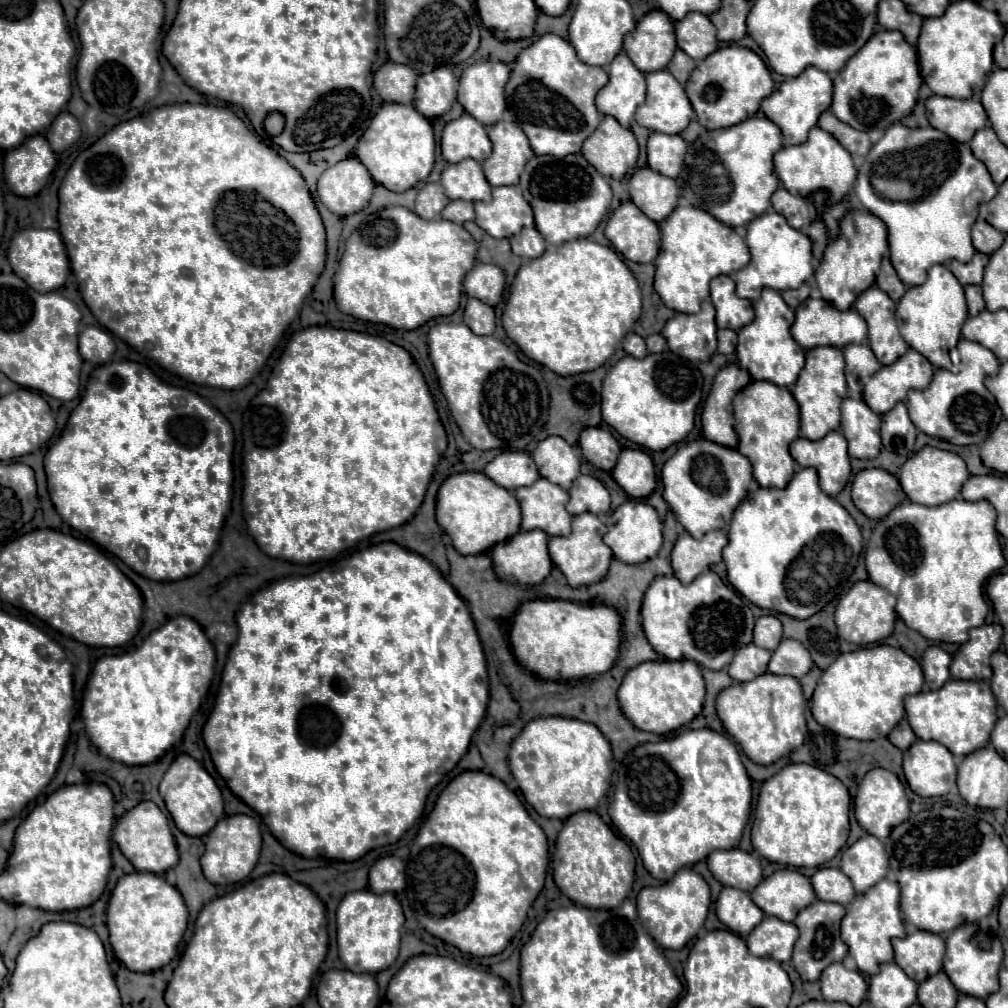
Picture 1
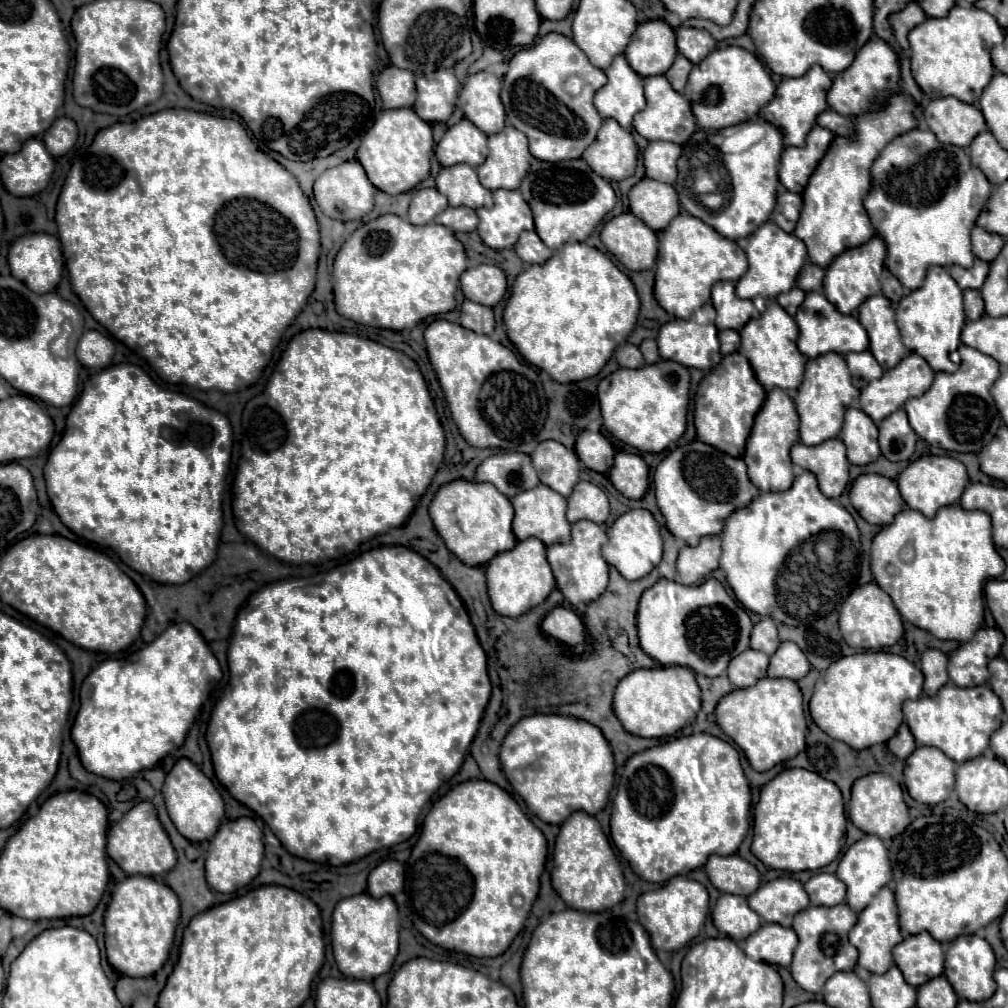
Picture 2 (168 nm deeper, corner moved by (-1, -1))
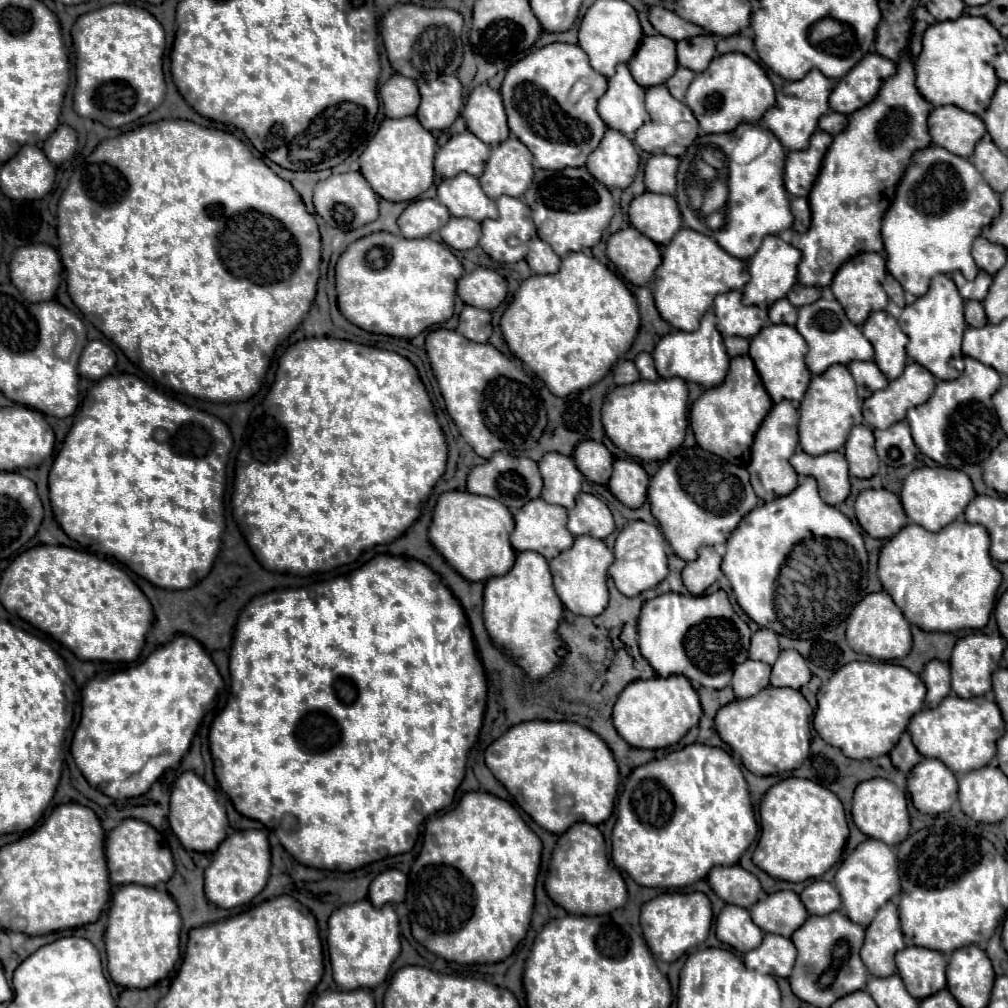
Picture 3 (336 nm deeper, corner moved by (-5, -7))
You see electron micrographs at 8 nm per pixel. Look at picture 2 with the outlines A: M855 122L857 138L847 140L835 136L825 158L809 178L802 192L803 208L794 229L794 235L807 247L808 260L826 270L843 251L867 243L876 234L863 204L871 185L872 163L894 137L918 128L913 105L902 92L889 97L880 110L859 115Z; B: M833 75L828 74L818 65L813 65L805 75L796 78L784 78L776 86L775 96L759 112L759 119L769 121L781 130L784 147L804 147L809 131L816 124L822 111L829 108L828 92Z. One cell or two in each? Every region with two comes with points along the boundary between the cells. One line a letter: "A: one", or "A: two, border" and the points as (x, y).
A: one
B: one

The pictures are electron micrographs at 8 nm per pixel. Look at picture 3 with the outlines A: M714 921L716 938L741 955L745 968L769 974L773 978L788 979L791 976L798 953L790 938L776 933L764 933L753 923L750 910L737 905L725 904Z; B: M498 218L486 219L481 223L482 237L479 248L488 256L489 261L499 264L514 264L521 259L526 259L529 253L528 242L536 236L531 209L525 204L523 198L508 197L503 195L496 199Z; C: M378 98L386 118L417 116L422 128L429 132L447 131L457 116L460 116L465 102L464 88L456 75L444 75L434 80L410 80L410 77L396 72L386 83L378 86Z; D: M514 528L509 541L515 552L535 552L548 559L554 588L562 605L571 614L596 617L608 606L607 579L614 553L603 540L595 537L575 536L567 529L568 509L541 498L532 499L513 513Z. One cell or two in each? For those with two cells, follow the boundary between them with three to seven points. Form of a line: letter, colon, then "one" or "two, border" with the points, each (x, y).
A: two, border (764, 933), (761, 937), (761, 942), (756, 947), (741, 955)
B: one
C: two, border (416, 80), (415, 83), (420, 96), (416, 115)
D: two, border (576, 538), (568, 548), (561, 550), (548, 560)

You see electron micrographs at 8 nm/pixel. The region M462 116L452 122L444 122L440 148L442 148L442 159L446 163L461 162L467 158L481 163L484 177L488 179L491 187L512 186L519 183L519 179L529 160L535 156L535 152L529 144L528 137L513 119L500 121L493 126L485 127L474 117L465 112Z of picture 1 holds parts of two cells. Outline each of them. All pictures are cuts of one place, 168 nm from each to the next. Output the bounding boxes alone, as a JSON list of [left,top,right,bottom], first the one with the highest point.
[[440,112,492,163],[481,119,535,187]]

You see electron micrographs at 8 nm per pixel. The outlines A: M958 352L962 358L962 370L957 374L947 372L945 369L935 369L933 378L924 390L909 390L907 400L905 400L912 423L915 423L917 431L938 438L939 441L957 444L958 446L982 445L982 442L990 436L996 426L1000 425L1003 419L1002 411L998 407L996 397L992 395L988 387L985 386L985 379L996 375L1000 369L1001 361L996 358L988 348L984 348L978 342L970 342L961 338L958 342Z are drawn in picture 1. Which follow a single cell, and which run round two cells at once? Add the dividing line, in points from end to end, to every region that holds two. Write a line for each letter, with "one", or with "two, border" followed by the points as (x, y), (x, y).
A: one

